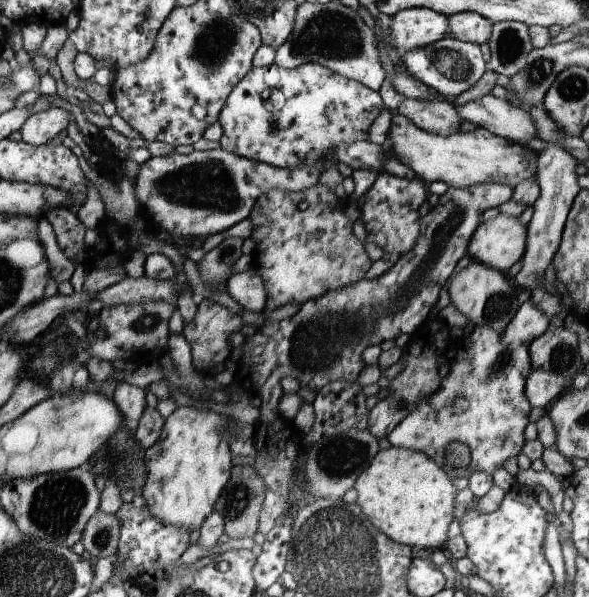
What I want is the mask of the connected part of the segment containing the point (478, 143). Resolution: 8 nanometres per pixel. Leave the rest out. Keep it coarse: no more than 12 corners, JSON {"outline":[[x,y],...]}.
{"outline":[[392,114],[389,141],[422,181],[535,179],[539,154],[488,129],[440,136]]}

